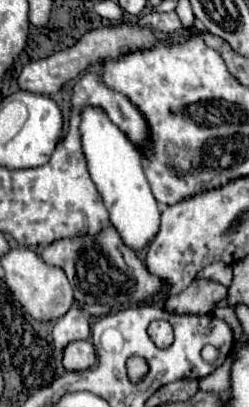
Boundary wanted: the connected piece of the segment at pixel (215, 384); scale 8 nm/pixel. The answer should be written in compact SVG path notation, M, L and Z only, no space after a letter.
M233 355L227 357L227 361L221 367L217 367L211 375L199 379L199 389L201 391L227 391L231 367L233 367Z

